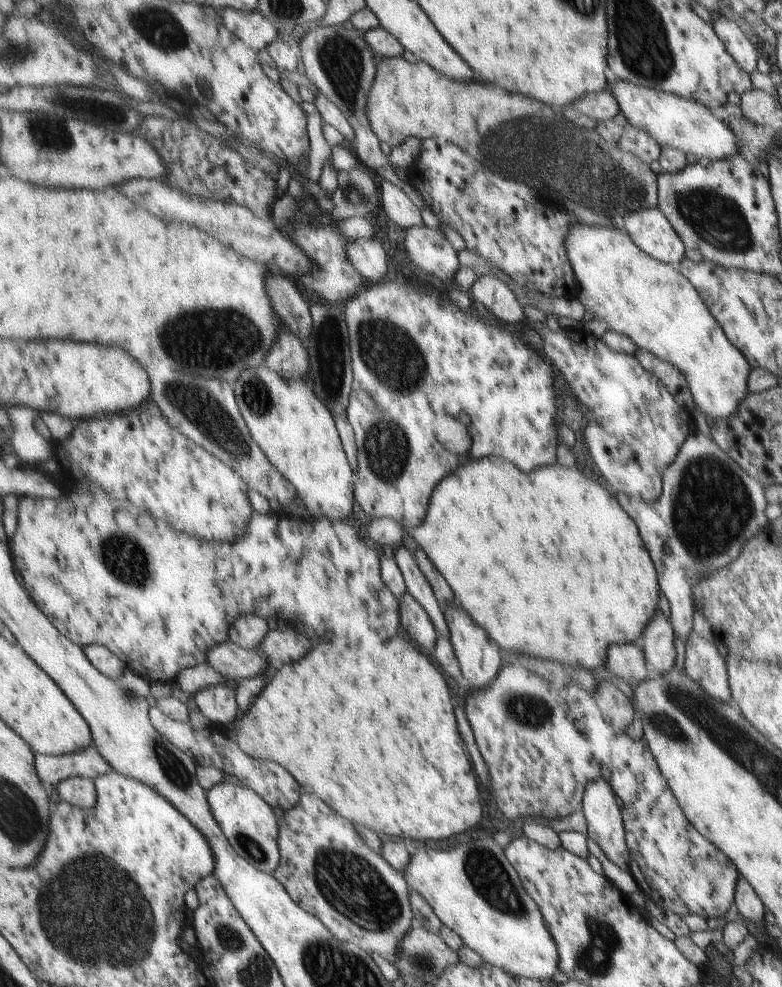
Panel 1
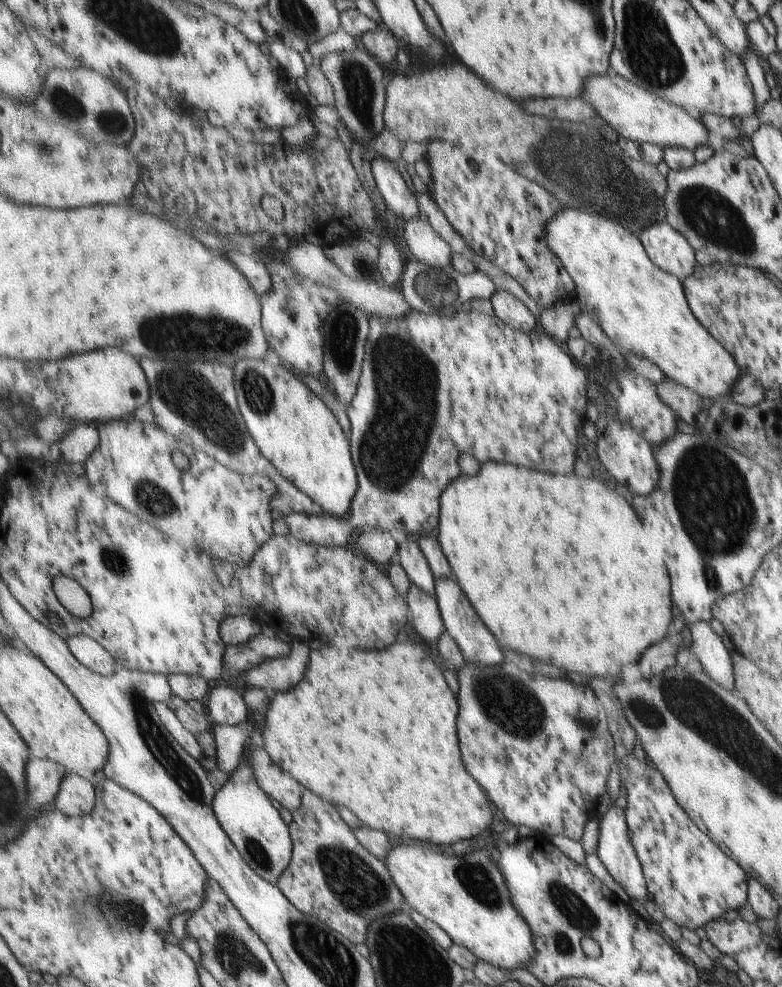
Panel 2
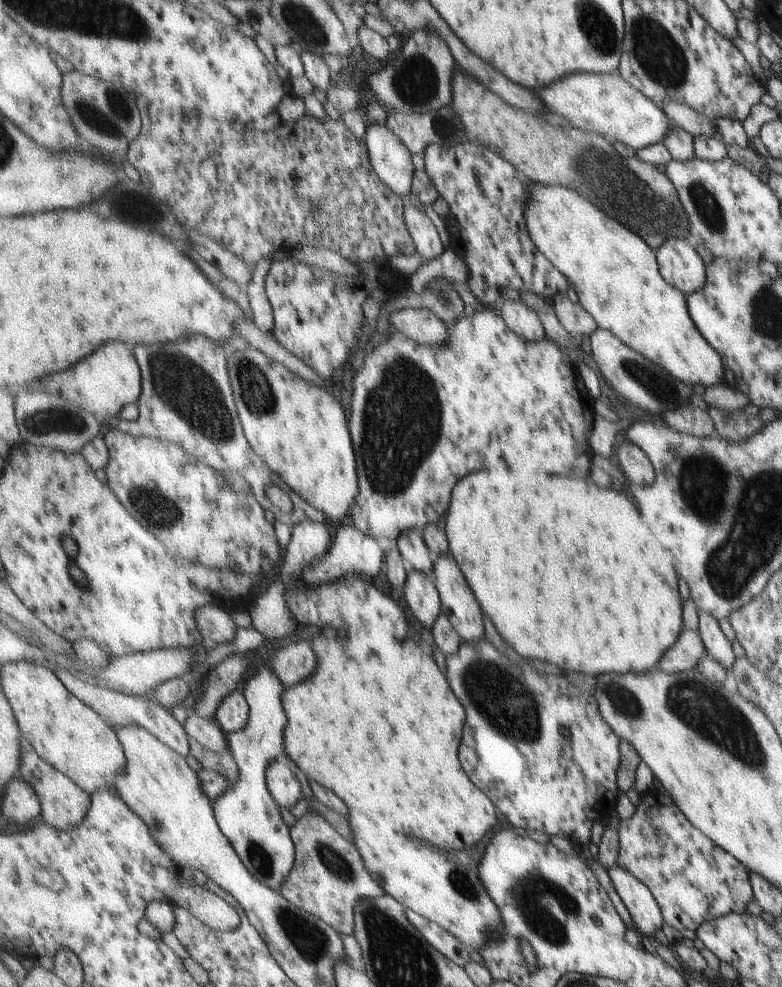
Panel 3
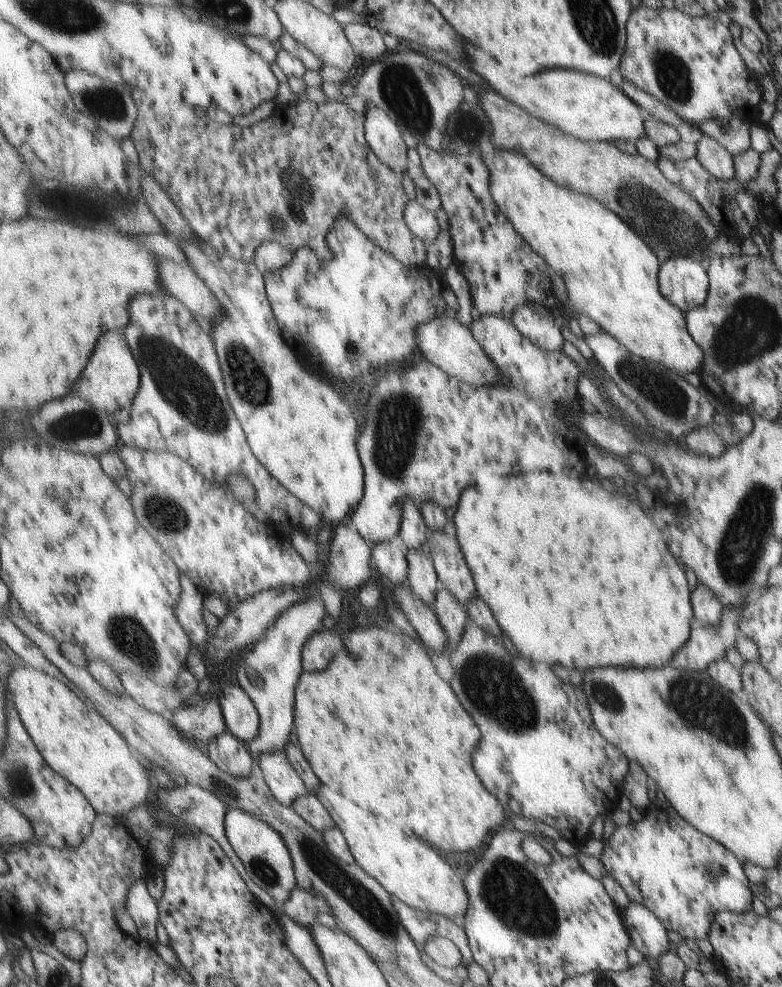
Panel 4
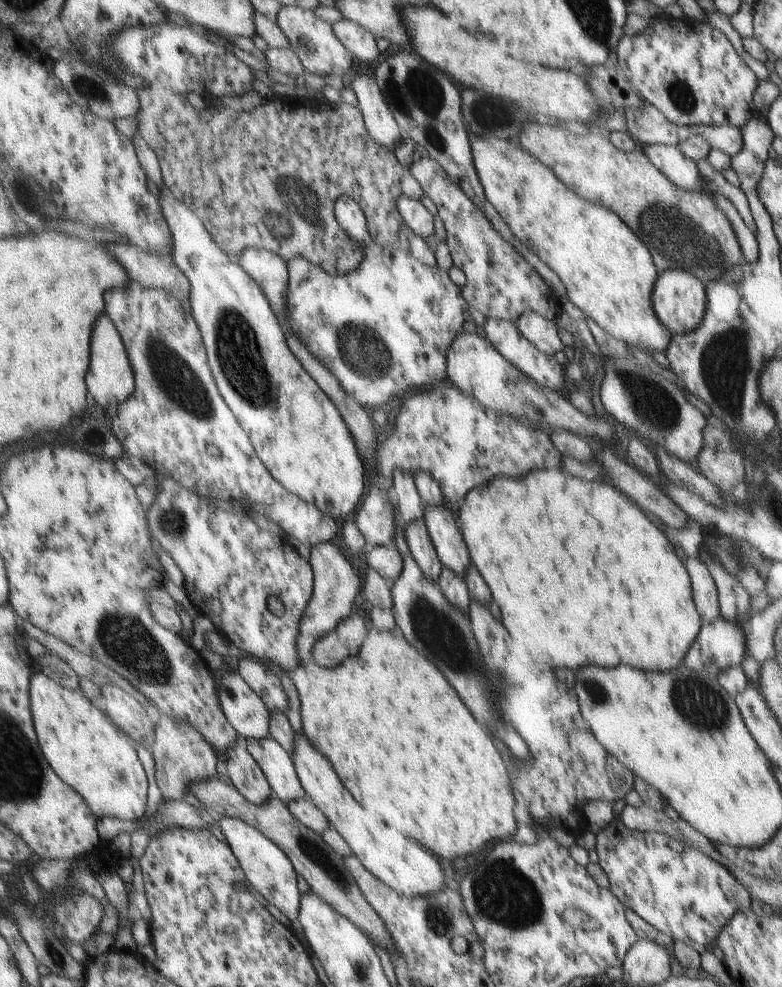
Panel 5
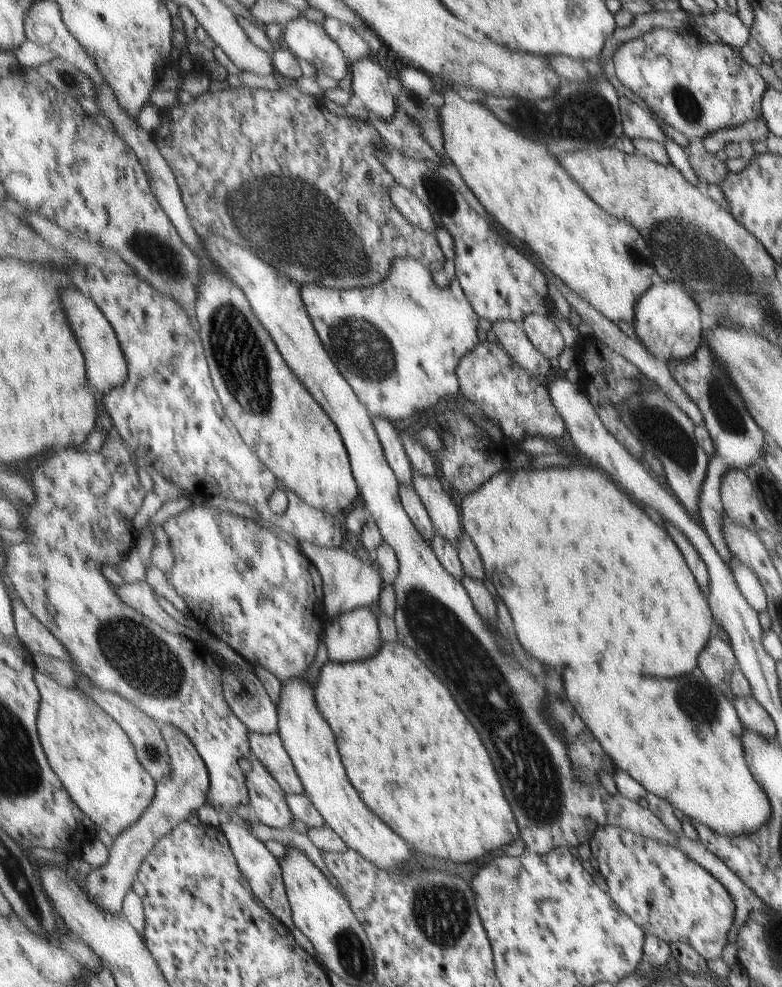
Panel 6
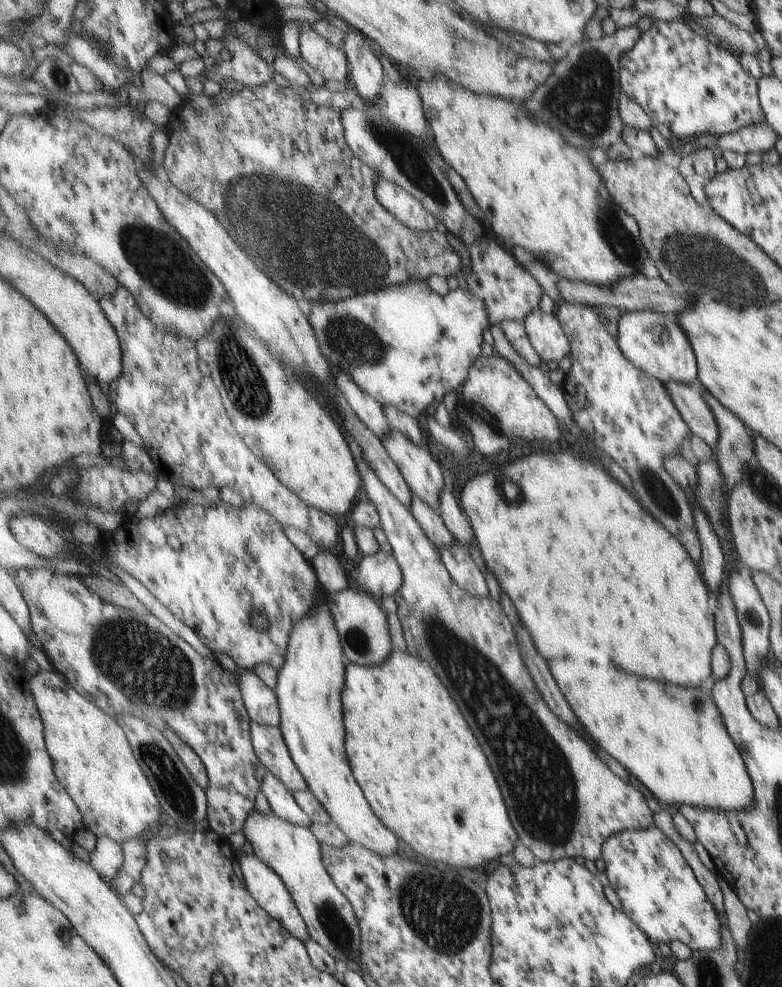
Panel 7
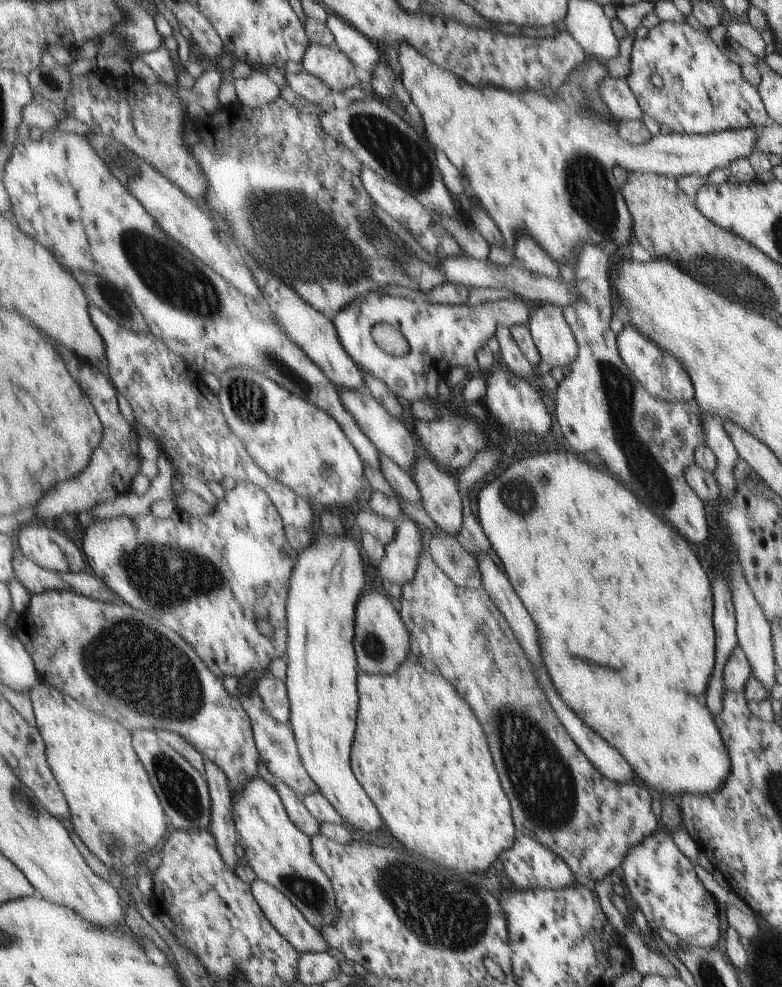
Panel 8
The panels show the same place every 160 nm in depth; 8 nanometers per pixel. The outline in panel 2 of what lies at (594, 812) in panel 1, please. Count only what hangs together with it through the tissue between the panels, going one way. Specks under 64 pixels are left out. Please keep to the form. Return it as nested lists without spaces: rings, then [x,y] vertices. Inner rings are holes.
[[[617,805],[607,806],[606,811],[598,818],[599,830],[596,855],[601,864],[609,873],[609,876],[619,884],[625,894],[640,904],[643,904],[651,894],[647,889],[647,879],[643,873],[643,867],[636,857],[635,849],[631,847],[627,836],[627,828],[625,827],[624,810]]]

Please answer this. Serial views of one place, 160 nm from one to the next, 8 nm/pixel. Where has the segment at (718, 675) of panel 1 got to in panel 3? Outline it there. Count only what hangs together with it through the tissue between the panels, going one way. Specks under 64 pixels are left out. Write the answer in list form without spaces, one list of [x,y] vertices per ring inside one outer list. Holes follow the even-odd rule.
[[[698,612],[698,634],[706,655],[719,662],[725,669],[730,670],[734,663],[731,643],[723,636],[716,618],[707,612]]]

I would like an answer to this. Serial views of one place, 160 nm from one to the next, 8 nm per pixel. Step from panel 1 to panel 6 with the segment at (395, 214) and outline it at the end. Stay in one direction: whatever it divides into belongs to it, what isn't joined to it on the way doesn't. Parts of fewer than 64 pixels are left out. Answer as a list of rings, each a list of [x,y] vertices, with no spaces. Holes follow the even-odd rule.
[[[374,56],[360,58],[352,67],[352,86],[371,117],[392,119],[398,102],[389,88],[389,74],[377,63]]]

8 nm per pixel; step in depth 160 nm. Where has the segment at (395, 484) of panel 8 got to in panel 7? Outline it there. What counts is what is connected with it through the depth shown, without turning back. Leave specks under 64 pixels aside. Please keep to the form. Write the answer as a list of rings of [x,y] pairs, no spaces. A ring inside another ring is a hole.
[[[412,494],[410,508],[416,519],[420,521],[424,531],[428,533],[428,536],[438,548],[456,542],[454,534],[447,528],[441,513],[437,512],[418,494]]]

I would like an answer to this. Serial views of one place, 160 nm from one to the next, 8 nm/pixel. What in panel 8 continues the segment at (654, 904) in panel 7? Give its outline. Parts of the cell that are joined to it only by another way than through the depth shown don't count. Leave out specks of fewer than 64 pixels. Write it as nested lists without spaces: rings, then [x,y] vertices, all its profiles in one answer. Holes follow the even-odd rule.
[[[657,833],[646,837],[639,845],[628,851],[622,861],[622,878],[632,902],[639,906],[646,924],[665,928],[675,934],[681,944],[711,949],[719,938],[717,906],[711,894],[703,888],[693,872],[689,860],[675,848],[669,836]]]

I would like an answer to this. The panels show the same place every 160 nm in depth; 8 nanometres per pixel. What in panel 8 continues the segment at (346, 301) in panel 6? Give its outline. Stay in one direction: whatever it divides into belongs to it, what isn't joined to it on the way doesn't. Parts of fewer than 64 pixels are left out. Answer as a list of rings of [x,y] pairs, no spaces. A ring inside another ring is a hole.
[[[375,291],[353,299],[332,321],[336,324],[344,347],[365,375],[377,375],[397,396],[409,402],[431,399],[436,404],[441,398],[437,396],[439,380],[445,372],[449,372],[449,368],[466,366],[472,376],[479,366],[477,350],[481,350],[489,338],[496,334],[499,325],[513,328],[529,324],[534,307],[528,305],[530,302],[527,301],[517,296],[514,299],[487,301],[476,307],[447,306],[393,298]],[[375,324],[391,324],[395,329],[401,328],[411,344],[411,350],[405,356],[391,356],[383,352],[373,338]]]

